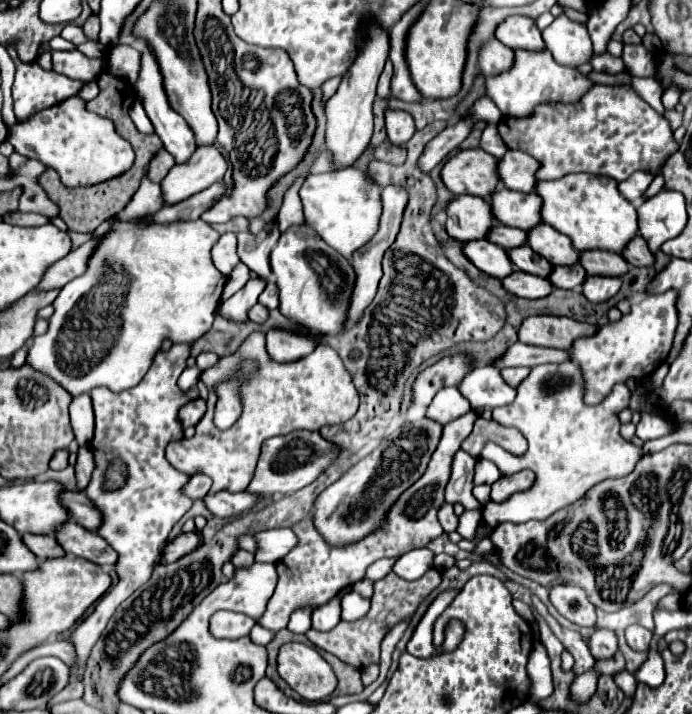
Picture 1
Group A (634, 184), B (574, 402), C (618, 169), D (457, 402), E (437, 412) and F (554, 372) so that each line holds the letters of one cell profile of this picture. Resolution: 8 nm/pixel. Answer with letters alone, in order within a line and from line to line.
A
B F
C
D E

